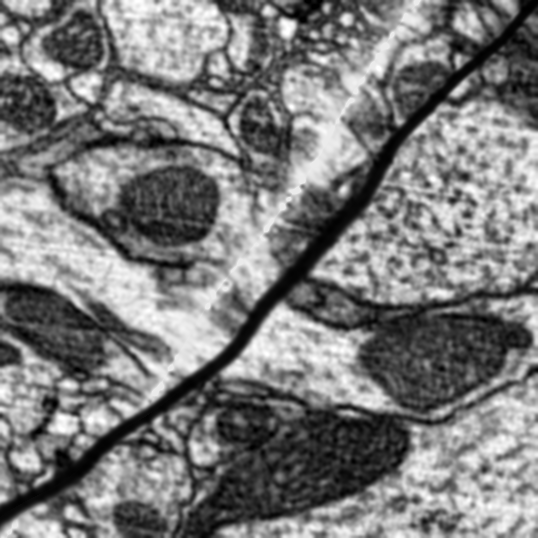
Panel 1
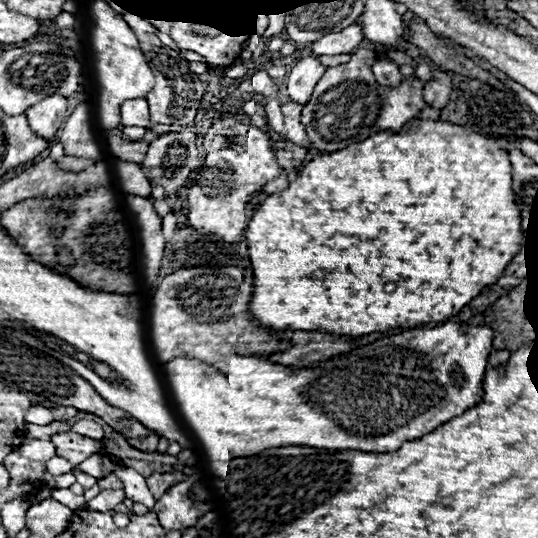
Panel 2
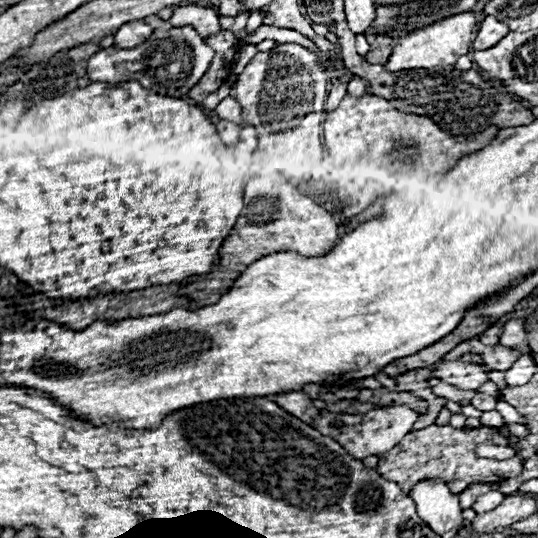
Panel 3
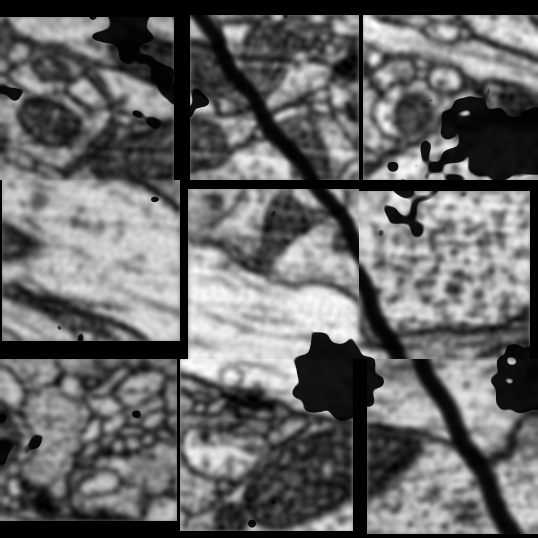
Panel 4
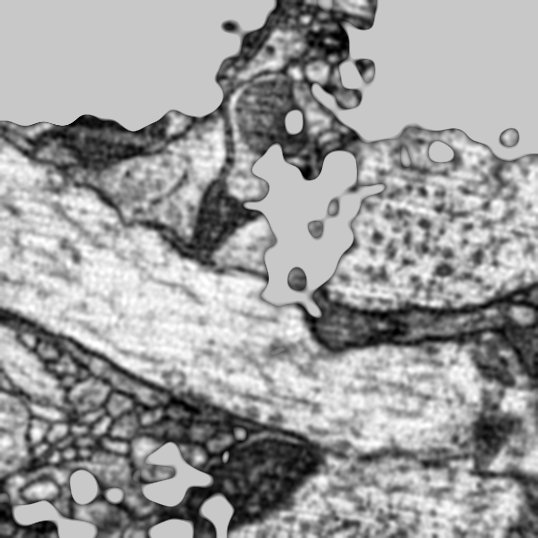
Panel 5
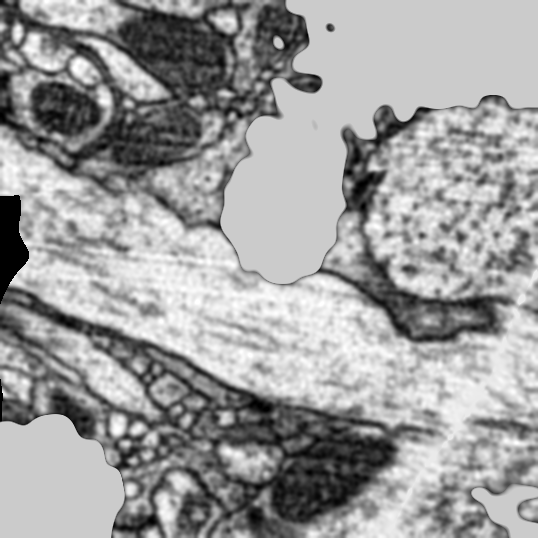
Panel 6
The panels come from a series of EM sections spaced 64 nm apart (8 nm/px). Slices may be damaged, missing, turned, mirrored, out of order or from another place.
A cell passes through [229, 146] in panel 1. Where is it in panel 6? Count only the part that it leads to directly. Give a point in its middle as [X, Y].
[133, 81]

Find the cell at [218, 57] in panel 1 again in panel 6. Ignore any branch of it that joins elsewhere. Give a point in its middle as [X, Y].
[226, 21]

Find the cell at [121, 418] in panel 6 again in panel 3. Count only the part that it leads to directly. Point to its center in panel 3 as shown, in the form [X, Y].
[512, 417]

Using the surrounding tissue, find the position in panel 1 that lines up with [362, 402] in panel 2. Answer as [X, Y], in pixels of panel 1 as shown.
[409, 372]

